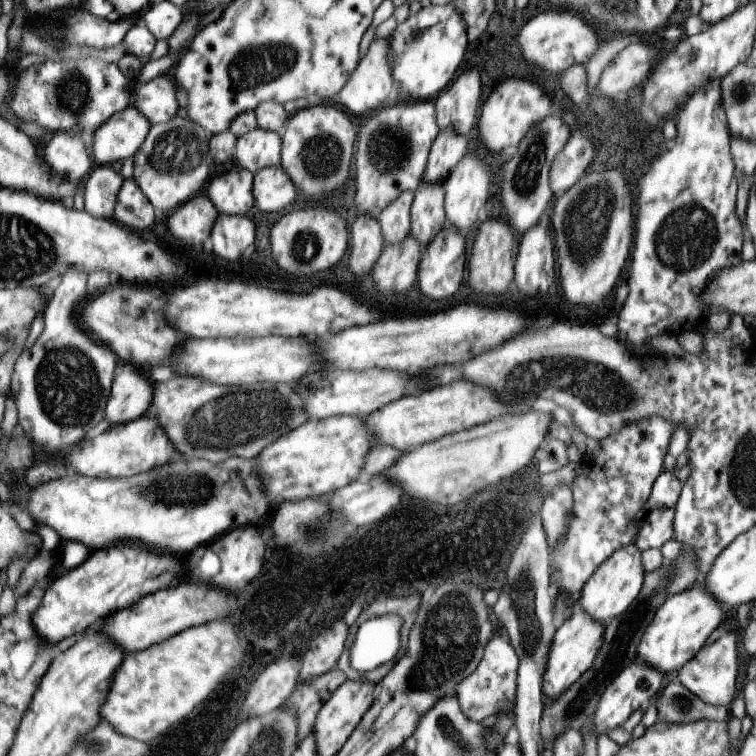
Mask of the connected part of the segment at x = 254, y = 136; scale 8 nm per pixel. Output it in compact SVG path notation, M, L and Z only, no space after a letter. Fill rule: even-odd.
M253 129L237 137L234 146L235 162L254 175L259 170L275 167L280 162L280 135Z

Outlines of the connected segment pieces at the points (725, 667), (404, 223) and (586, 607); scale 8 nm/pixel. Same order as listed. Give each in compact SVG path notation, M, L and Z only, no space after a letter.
M725 632L718 640L709 646L703 646L690 662L687 662L677 672L679 683L701 702L711 706L730 708L735 694L735 679L737 674L737 647L739 644L738 633Z
M404 191L395 198L395 202L385 206L377 216L381 238L385 246L399 244L407 238L409 233L409 210L413 194Z
M635 544L615 550L605 562L601 562L601 565L597 566L597 570L593 571L592 576L587 578L585 586L580 591L580 597L576 601L577 606L585 614L589 614L595 622L599 622L601 626L608 624L621 612L625 612L627 606L631 604L631 600L635 600L643 586L644 572L641 568L640 557L640 551Z

